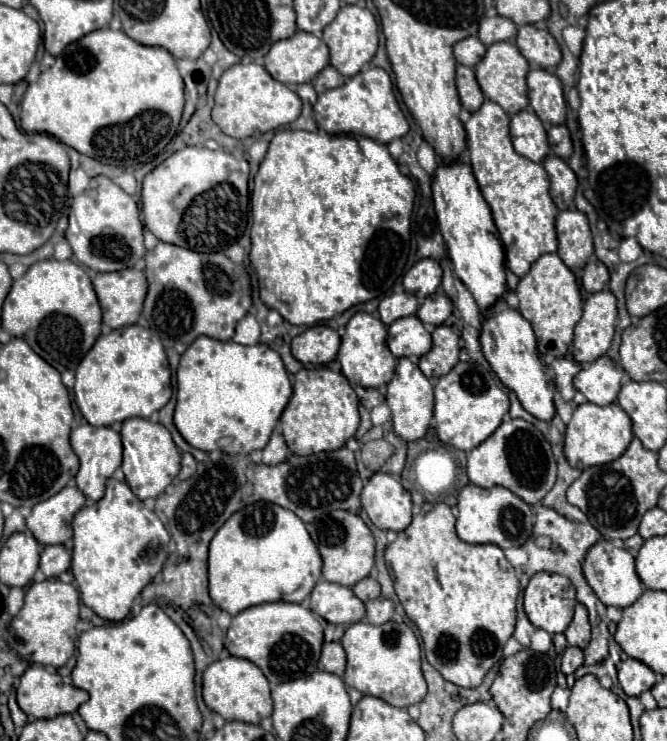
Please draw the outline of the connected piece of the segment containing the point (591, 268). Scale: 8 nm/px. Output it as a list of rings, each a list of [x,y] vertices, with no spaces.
[[[592,257],[586,267],[584,267],[584,275],[582,275],[582,287],[590,293],[596,293],[596,291],[602,291],[606,285],[608,285],[608,269],[602,261],[598,261],[596,257]]]

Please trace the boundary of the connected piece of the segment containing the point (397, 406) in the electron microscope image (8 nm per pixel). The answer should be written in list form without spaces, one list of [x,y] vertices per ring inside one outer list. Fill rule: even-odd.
[[[406,357],[398,359],[396,373],[392,381],[388,383],[388,393],[386,393],[386,403],[392,411],[392,427],[394,433],[406,441],[416,441],[426,435],[426,429],[432,421],[432,409],[434,409],[434,391],[432,383],[424,377],[420,367]]]

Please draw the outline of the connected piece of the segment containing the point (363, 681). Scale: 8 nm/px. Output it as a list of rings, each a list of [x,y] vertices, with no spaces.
[[[366,621],[352,623],[342,637],[342,647],[348,655],[344,675],[344,683],[348,687],[402,709],[424,699],[426,681],[420,669],[420,645],[414,631],[406,623],[388,621],[378,627]]]

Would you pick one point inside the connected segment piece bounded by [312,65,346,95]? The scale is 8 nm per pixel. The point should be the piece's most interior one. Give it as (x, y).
(329, 78)

